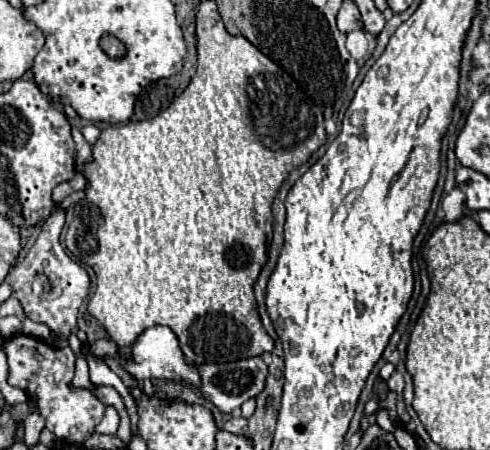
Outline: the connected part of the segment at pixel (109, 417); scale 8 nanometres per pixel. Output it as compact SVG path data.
M108 406L106 412L104 412L104 416L102 416L102 420L100 420L100 424L96 426L96 432L98 434L116 434L118 424L120 424L118 412L112 406Z

